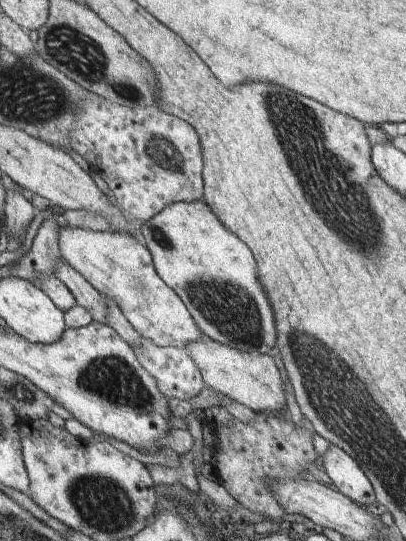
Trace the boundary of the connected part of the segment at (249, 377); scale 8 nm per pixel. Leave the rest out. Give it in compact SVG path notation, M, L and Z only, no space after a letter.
M205 335L202 340L188 345L184 351L198 365L207 388L245 405L258 415L266 411L274 413L274 410L288 409L284 381L270 354L240 352Z

